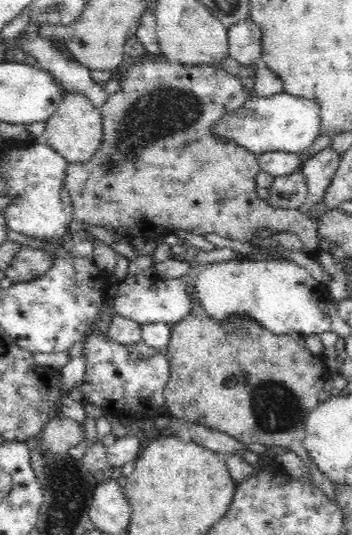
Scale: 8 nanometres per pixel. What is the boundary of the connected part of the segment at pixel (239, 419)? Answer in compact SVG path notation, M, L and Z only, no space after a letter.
M192 284L186 286L186 291L191 297L191 310L183 320L169 324L171 336L166 360L170 364L170 379L164 391L168 414L173 418L228 434L246 446L260 443L270 448L280 445L290 449L304 461L313 484L320 487L320 491L336 504L334 483L316 468L303 446L308 415L320 404L319 393L330 376L322 357L314 355L306 348L305 336L300 334L273 334L258 322L240 316L216 320L202 308Z

